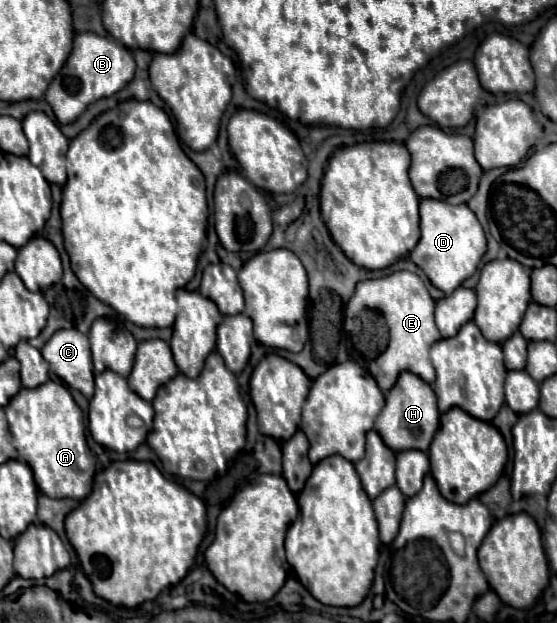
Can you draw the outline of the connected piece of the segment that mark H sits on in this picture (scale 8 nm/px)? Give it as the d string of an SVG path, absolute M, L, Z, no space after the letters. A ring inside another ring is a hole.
M409 371L401 373L393 389L387 393L385 407L375 421L377 433L381 433L381 439L393 451L405 451L405 449L427 451L437 427L439 427L439 409L433 389L415 373Z

